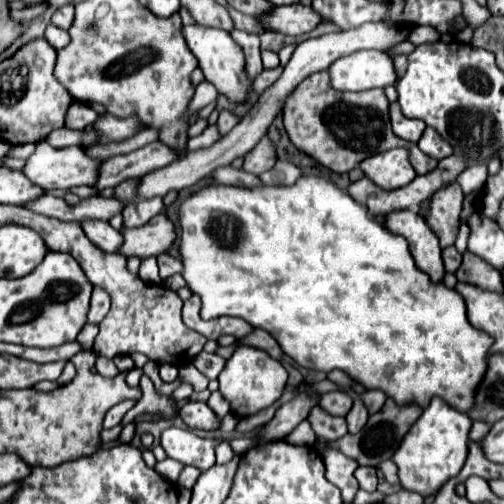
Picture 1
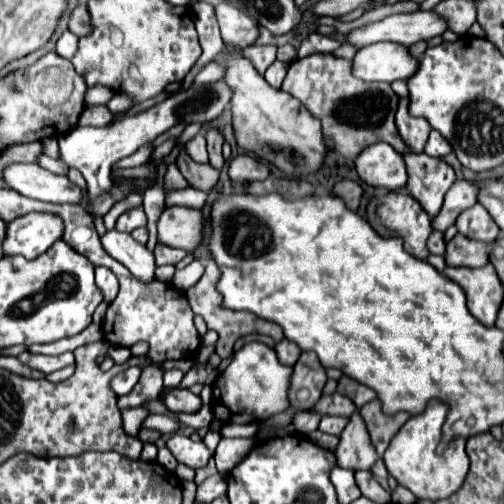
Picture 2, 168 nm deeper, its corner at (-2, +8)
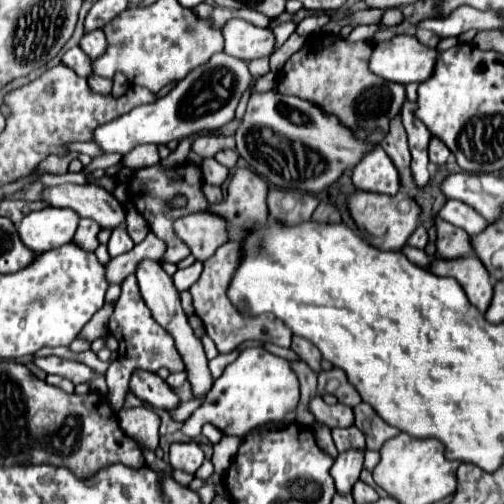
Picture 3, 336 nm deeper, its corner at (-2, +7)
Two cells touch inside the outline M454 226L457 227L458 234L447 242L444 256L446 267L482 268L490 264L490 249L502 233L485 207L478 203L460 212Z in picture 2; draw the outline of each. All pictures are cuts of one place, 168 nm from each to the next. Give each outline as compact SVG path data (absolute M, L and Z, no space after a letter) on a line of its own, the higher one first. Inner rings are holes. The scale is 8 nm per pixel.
M479 203L460 212L454 226L457 227L459 234L488 244L489 247L492 247L499 235L502 235L499 225L495 224L489 212Z
M458 233L447 242L444 256L446 267L482 268L490 264L490 249L488 244Z

